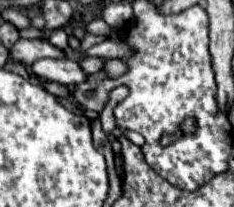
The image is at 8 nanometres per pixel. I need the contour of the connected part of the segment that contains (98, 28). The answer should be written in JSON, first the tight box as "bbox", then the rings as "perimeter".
{"bbox":[86,18,110,36],"perimeter":[[[98,18],[98,20],[92,20],[86,24],[86,34],[94,34],[94,36],[108,36],[110,34],[110,26]]]}

